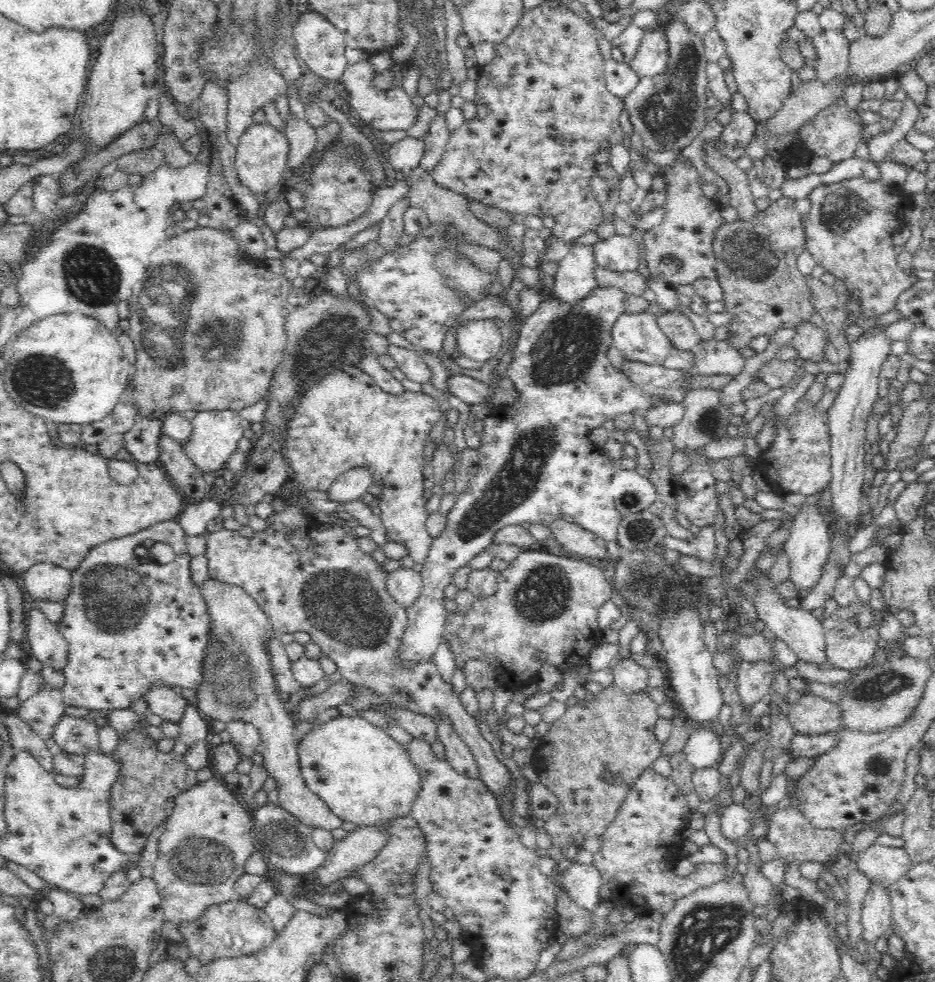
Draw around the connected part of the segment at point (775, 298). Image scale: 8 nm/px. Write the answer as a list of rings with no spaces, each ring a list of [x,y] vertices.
[[[784,196],[763,211],[752,222],[725,222],[716,232],[714,248],[718,258],[717,279],[723,288],[723,301],[726,312],[734,314],[730,343],[736,348],[744,348],[745,342],[753,336],[765,335],[777,328],[792,328],[797,322],[814,315],[810,297],[803,283],[802,272],[797,270],[797,260],[805,249],[805,228],[803,221],[795,210],[795,201]]]

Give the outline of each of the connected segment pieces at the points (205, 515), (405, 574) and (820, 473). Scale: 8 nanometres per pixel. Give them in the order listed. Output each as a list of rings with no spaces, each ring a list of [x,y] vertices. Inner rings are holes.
[[[213,500],[189,503],[174,518],[188,536],[202,535],[209,520],[220,514],[221,505]]]
[[[398,567],[391,571],[383,570],[386,591],[392,599],[408,608],[420,594],[421,573],[416,572],[412,567]]]
[[[800,398],[792,414],[780,414],[776,407],[781,400],[762,402],[758,412],[758,420],[764,426],[774,430],[774,438],[756,458],[756,468],[762,473],[764,480],[768,480],[773,491],[781,495],[796,492],[798,494],[820,494],[832,482],[831,465],[831,432],[828,428],[829,410],[822,410],[818,402]]]

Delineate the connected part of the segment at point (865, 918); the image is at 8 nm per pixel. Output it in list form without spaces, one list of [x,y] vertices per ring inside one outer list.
[[[878,885],[870,886],[861,912],[861,944],[872,946],[891,927],[888,893]]]

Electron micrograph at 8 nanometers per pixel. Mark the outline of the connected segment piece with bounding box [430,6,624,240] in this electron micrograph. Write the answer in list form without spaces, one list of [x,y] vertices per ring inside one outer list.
[[[548,7],[542,12],[542,16],[524,16],[520,19],[518,26],[504,39],[504,42],[495,45],[493,59],[483,66],[474,84],[474,106],[476,106],[476,117],[470,122],[463,123],[458,129],[451,133],[447,145],[446,153],[436,170],[430,172],[434,181],[443,188],[452,190],[470,201],[476,200],[488,207],[495,207],[510,216],[520,214],[520,216],[554,216],[556,224],[552,234],[560,240],[574,240],[582,234],[595,230],[602,222],[603,217],[598,201],[594,199],[594,194],[589,185],[590,178],[595,174],[596,162],[592,159],[593,154],[599,149],[609,150],[612,144],[620,142],[623,138],[622,128],[619,124],[619,116],[624,106],[624,100],[614,95],[605,81],[603,71],[603,57],[598,49],[596,35],[592,34],[588,24],[564,24],[562,16],[568,10],[562,8],[562,14],[550,14]]]

